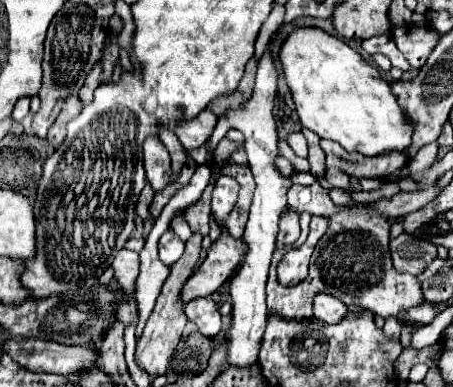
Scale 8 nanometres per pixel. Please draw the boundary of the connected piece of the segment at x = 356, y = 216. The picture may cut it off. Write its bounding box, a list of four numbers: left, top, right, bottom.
[266,202,424,320]

